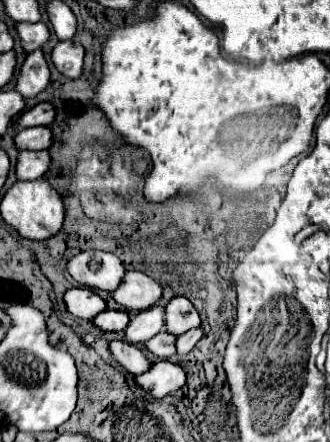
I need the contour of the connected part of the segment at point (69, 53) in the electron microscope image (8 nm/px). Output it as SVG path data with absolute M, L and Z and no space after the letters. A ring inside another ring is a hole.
M70 40L66 42L58 42L52 52L50 52L52 64L56 66L58 72L62 72L68 78L78 78L80 70L82 70L82 58L84 58L84 50L80 44L74 44Z

